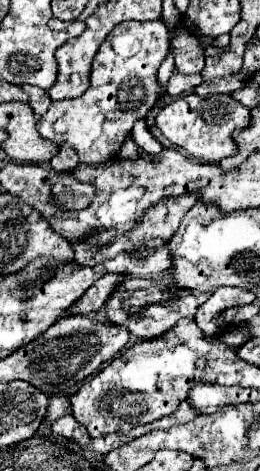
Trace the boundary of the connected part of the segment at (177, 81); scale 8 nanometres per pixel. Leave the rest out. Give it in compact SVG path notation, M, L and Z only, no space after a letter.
M174 73L168 81L168 95L170 97L180 97L180 95L188 95L192 93L192 89L196 85L202 83L202 77L200 75L180 75L180 73Z

